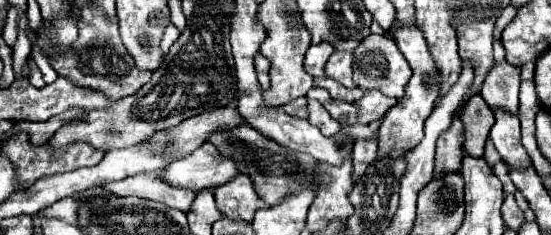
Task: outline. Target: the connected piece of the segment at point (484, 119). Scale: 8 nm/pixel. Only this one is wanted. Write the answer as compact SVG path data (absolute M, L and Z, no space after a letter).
M472 95L460 111L460 121L464 125L464 153L472 157L484 155L484 143L494 123L492 109L484 103L480 95Z

